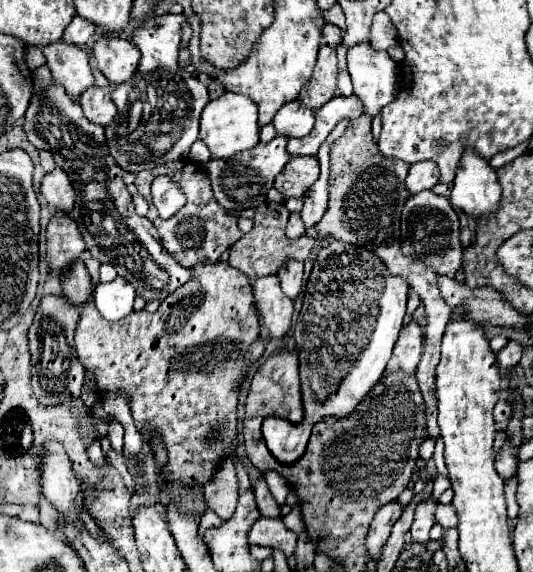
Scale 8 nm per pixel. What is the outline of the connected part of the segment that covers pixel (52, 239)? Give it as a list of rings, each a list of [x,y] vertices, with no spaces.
[[[57,211],[47,225],[47,263],[51,271],[63,271],[83,255],[83,239],[69,213]]]

